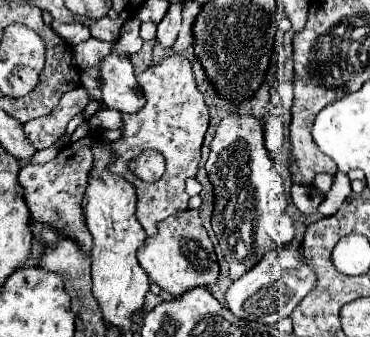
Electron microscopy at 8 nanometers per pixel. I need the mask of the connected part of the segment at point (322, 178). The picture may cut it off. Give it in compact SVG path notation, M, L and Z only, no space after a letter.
M319 173L314 178L313 186L314 188L316 188L316 190L326 195L330 191L332 183L333 183L333 176L331 174Z

